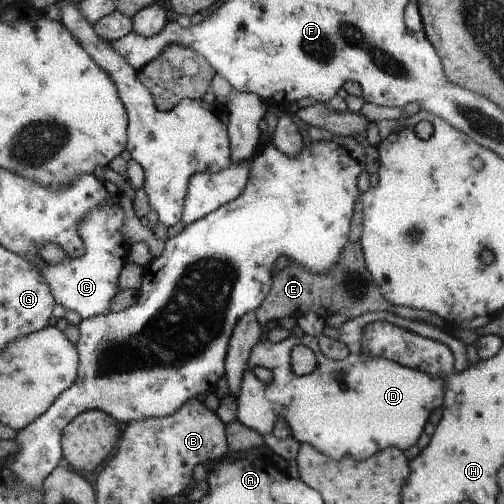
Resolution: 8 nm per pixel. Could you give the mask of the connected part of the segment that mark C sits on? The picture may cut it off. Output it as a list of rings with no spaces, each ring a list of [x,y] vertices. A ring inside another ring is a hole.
[[[114,198],[114,204],[102,206],[98,210],[92,210],[82,222],[80,222],[80,236],[86,254],[72,259],[66,256],[64,260],[58,260],[58,264],[48,264],[40,254],[38,256],[26,256],[18,254],[36,268],[36,272],[46,280],[50,292],[56,304],[61,304],[66,310],[77,312],[78,316],[88,319],[100,314],[108,314],[110,304],[114,296],[120,291],[118,288],[118,276],[122,267],[127,263],[131,242],[124,237],[122,228],[125,223],[125,213],[120,206],[119,200]]]

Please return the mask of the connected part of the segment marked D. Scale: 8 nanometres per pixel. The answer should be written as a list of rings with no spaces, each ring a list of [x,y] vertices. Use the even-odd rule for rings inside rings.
[[[393,312],[366,313],[348,319],[340,328],[329,325],[323,328],[324,336],[344,342],[348,347],[348,358],[340,362],[328,360],[320,351],[318,338],[308,334],[302,337],[291,334],[278,343],[265,338],[254,344],[236,397],[238,421],[264,437],[273,432],[277,420],[282,418],[290,429],[290,436],[296,438],[299,444],[310,444],[336,460],[348,456],[352,456],[354,460],[366,460],[388,446],[396,446],[400,450],[412,448],[422,436],[432,410],[443,406],[444,386],[436,376],[428,376],[424,372],[420,374],[418,370],[400,366],[386,358],[362,360],[362,332],[368,324],[376,321],[393,324],[408,332],[420,332],[420,336],[425,339],[447,346],[453,354],[456,372],[465,371],[471,366],[466,356],[466,344],[449,330],[426,322],[414,322],[411,318],[399,317]],[[298,344],[308,346],[316,356],[316,370],[312,374],[299,376],[292,370],[290,352]],[[254,366],[268,369],[272,373],[271,382],[265,383],[258,379],[251,371]]]

